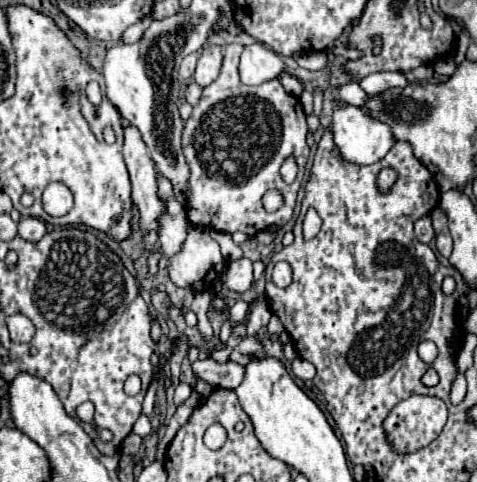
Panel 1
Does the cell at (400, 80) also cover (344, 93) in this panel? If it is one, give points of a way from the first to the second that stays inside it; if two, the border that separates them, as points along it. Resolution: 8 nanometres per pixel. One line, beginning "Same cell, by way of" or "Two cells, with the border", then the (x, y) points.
Two cells, with the border (360, 83), (361, 88), (363, 88), (363, 90), (365, 90), (367, 94), (370, 94), (370, 96)

